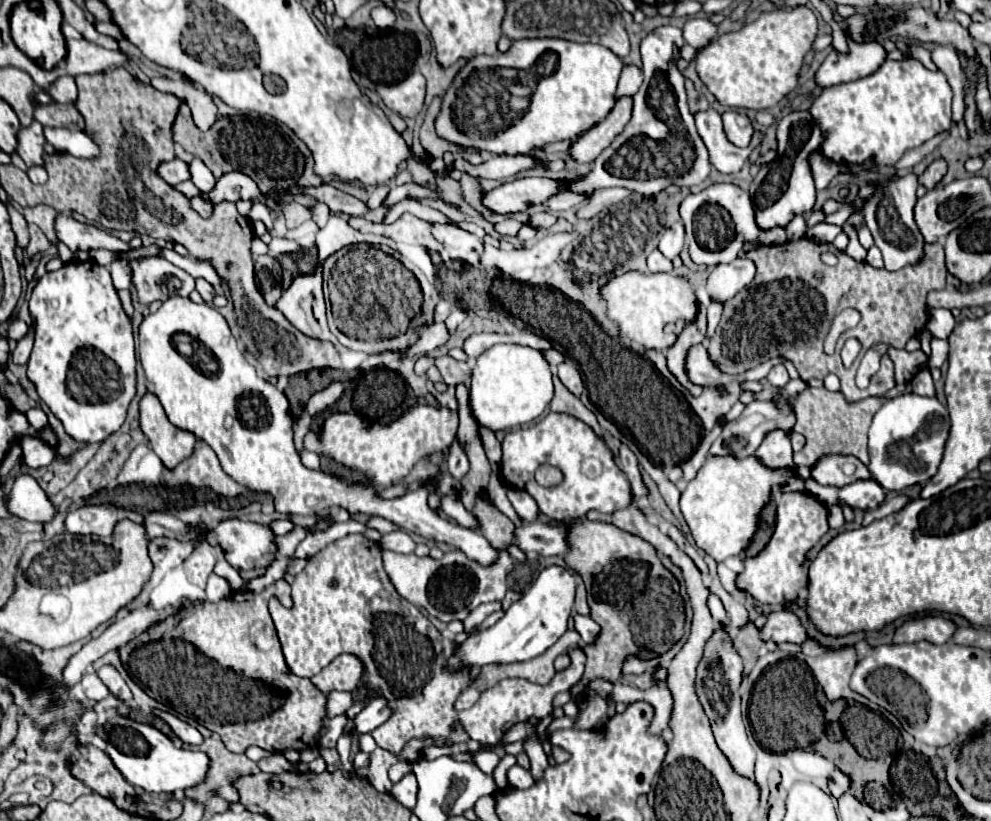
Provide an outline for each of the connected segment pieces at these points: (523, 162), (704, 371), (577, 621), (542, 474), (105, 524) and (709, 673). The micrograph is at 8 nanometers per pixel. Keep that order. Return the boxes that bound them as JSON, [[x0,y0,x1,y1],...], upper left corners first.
[[435,155,535,179],[687,345,723,387],[573,613,599,643],[535,465,563,487],[65,505,117,535],[695,629,755,777]]

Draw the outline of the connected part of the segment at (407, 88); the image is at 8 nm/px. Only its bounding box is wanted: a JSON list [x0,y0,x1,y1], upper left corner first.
[377,71,425,117]

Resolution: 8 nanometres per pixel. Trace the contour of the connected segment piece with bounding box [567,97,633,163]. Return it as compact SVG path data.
M619 97L613 111L595 127L591 127L585 135L581 135L575 143L569 145L567 155L577 163L593 163L595 157L611 145L611 141L623 131L627 121L631 119L631 97Z

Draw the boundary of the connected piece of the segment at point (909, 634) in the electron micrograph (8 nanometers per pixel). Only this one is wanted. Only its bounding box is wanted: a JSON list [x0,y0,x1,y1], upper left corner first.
[893,615,955,645]

